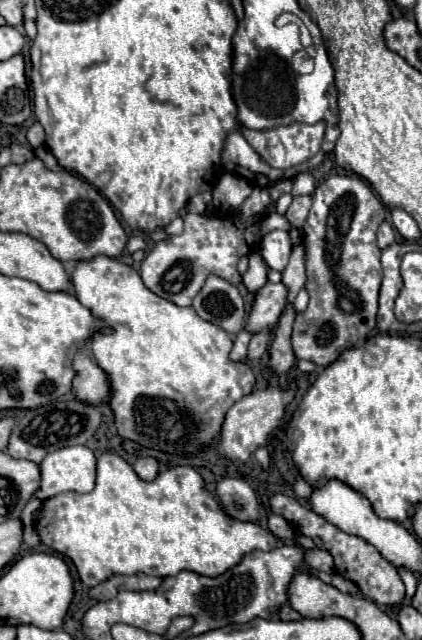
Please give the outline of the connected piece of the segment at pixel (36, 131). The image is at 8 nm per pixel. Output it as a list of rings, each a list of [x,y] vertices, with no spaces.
[[[35,122],[35,124],[27,130],[27,142],[31,144],[33,150],[37,150],[37,148],[43,146],[43,142],[45,142],[45,130],[43,130],[43,126],[41,126],[39,122]]]

